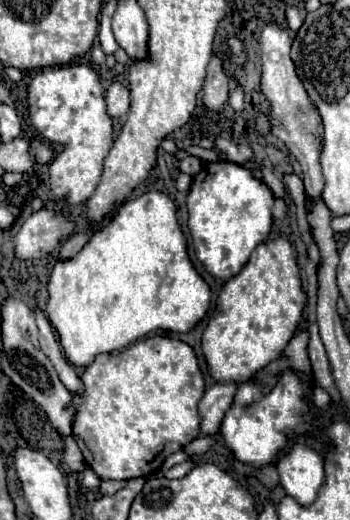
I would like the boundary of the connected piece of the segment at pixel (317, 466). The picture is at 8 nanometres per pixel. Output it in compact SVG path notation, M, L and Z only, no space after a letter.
M291 444L277 460L277 472L285 492L299 504L311 504L323 484L323 460L307 444Z

